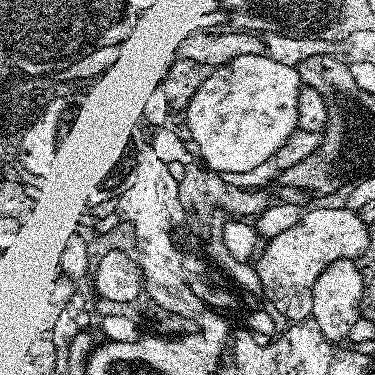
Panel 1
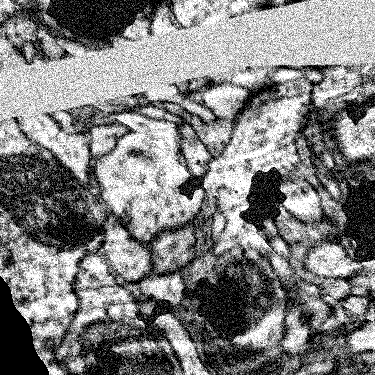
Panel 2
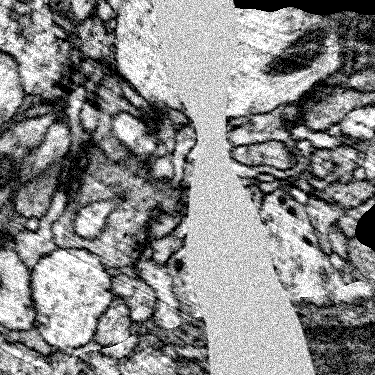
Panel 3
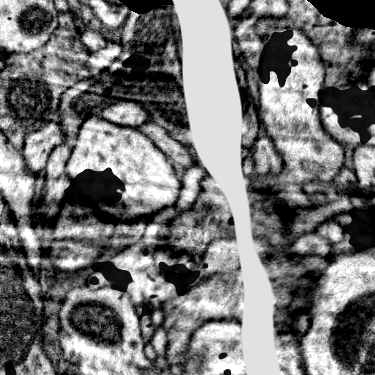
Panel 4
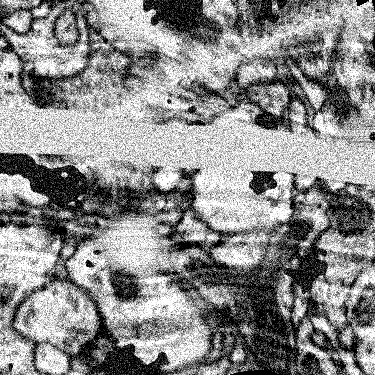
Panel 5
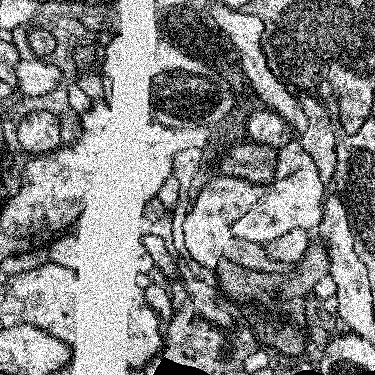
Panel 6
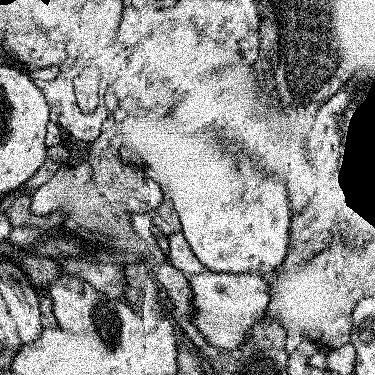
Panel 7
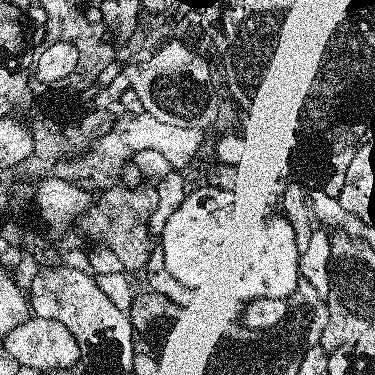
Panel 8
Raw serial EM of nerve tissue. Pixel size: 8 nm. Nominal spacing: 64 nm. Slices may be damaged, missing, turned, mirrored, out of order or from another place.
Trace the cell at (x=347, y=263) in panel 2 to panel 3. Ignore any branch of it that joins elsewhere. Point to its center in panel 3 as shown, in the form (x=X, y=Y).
(x=293, y=269)

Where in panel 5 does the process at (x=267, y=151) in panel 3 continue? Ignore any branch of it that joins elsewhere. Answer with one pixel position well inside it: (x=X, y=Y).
(x=66, y=26)

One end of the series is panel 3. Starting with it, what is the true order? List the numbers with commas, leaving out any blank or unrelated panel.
3, 7, 5, 4, 8, 1, 6, 2

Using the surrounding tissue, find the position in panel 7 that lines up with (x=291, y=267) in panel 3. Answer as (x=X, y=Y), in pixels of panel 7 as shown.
(x=213, y=26)

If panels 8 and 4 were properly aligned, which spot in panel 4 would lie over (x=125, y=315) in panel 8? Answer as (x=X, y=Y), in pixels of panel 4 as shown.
(x=260, y=121)

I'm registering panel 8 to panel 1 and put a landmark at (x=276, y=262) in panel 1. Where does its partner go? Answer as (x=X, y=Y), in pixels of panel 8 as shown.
(x=82, y=287)

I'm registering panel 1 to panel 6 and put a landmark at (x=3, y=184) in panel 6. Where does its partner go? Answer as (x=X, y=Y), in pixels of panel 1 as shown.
(x=180, y=338)

